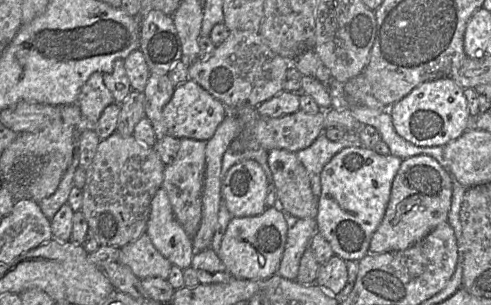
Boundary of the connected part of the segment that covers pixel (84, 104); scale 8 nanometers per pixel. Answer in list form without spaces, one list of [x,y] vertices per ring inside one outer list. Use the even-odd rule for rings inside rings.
[[[95,72],[89,77],[76,100],[84,125],[93,129],[104,109],[112,103],[115,103],[115,100],[104,84],[101,72]]]

